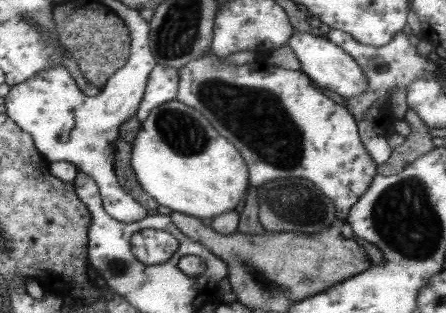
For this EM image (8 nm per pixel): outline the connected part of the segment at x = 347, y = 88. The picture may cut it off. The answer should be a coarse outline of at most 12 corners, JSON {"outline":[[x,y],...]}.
{"outline":[[295,30],[289,46],[321,90],[369,88],[361,66],[331,40]]}

